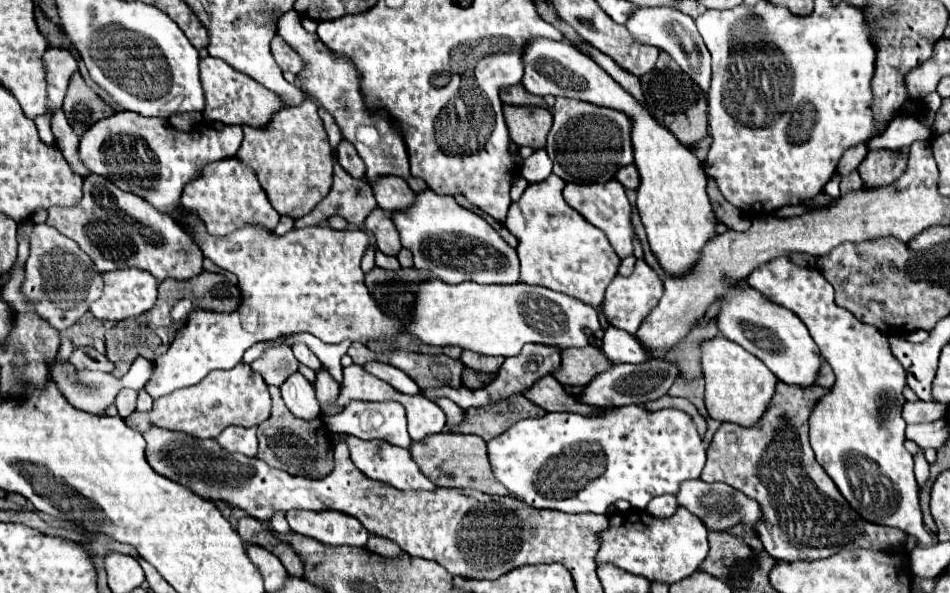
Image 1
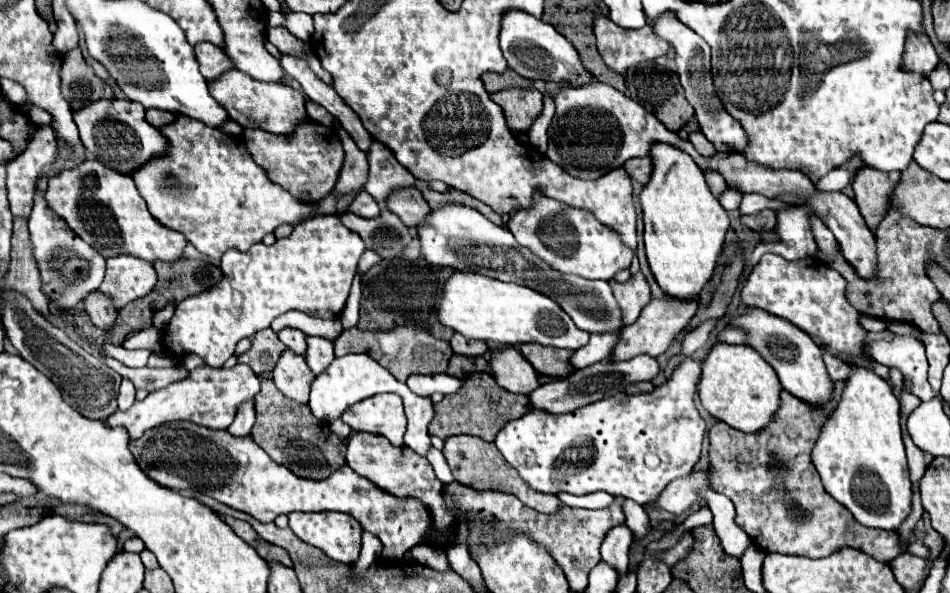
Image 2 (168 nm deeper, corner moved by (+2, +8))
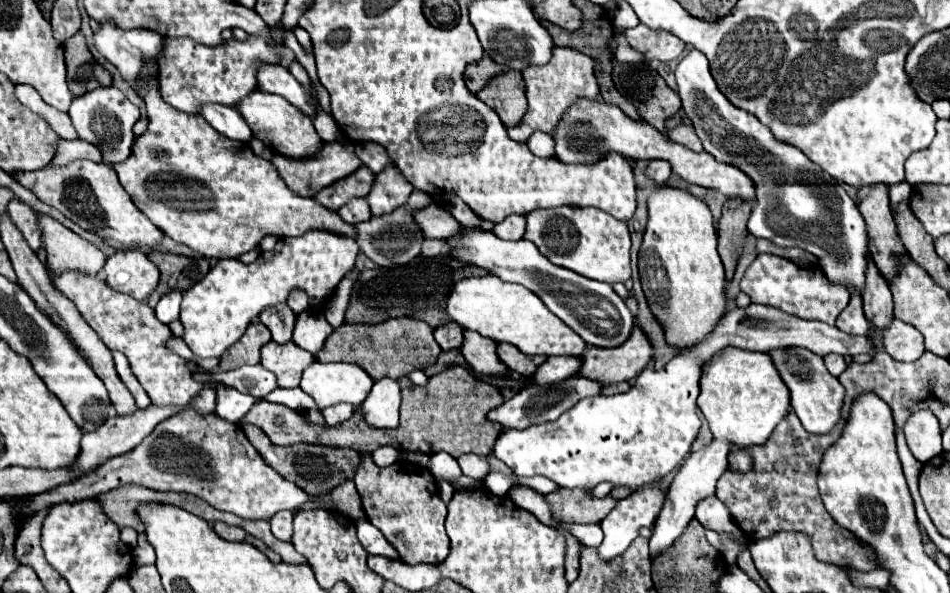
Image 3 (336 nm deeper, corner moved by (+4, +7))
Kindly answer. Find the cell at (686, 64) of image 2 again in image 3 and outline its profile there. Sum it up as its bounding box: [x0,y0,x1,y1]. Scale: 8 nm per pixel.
[677,49,867,291]

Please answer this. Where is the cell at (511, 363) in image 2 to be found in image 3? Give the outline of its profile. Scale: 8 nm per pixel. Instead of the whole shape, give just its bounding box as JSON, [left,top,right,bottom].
[461,331,509,377]

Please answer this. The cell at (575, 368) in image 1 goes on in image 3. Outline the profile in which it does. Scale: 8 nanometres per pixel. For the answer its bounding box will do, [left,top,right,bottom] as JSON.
[497,343,547,377]

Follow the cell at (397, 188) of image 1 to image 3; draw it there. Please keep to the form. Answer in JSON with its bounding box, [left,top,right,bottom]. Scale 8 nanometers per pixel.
[415,203,459,239]

